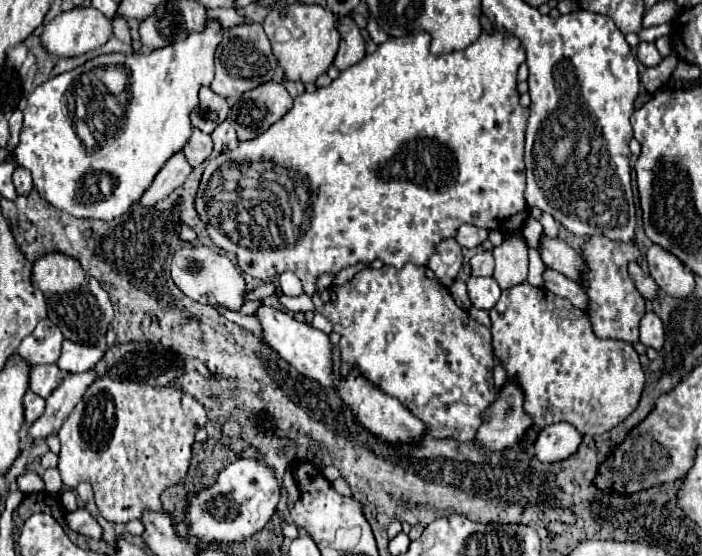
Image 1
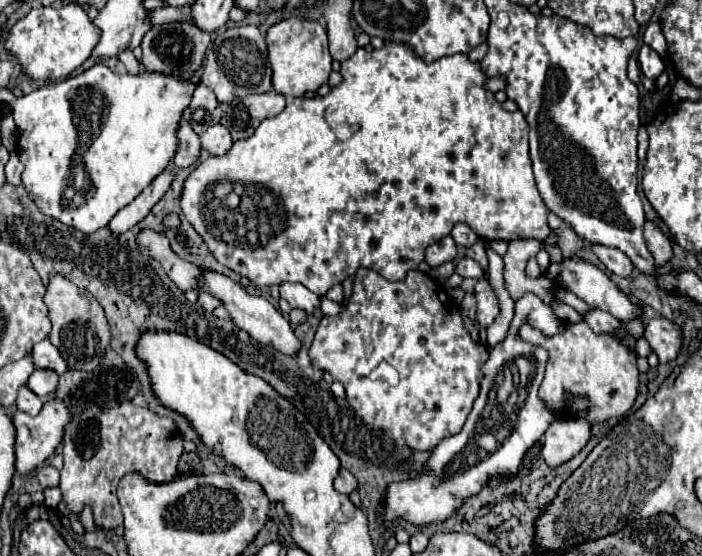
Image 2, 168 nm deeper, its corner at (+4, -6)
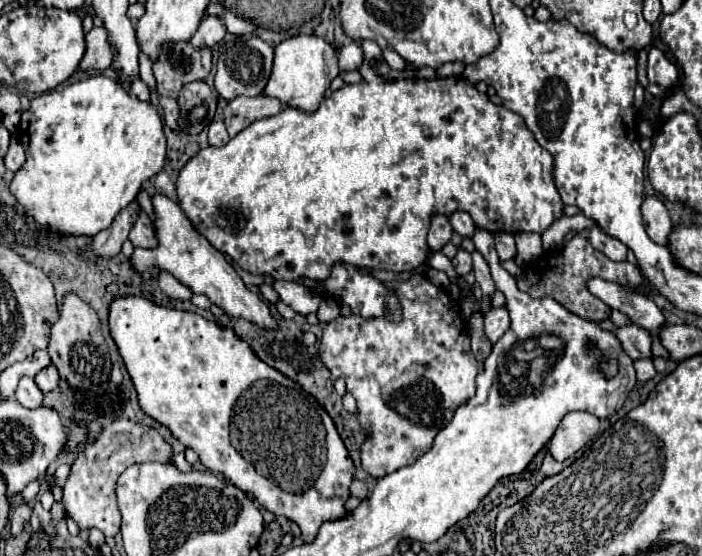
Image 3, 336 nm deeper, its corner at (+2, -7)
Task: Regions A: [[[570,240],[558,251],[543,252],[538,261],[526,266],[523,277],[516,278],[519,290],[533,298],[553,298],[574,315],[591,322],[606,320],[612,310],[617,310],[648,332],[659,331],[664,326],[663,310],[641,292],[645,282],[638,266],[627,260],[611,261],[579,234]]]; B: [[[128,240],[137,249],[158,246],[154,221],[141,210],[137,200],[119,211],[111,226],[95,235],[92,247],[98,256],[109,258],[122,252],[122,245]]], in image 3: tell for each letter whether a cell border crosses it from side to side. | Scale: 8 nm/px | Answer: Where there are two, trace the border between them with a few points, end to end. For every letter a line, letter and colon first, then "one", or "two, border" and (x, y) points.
A: two, border (640, 291), (593, 275), (585, 283), (586, 287), (612, 309)
B: two, border (140, 209), (138, 217), (133, 222), (128, 233), (128, 239)

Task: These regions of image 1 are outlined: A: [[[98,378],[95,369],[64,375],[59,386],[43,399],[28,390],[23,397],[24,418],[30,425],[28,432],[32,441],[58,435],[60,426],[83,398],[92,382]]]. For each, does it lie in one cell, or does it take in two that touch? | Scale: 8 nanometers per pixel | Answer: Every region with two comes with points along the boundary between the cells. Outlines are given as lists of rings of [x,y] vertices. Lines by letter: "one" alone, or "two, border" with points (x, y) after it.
A: two, border (46, 399), (44, 410), (30, 425)

